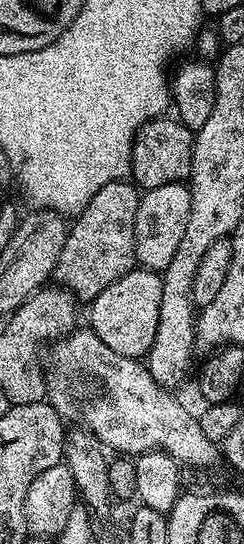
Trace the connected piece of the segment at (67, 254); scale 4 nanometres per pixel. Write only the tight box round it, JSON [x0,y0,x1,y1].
[52,180,139,303]

